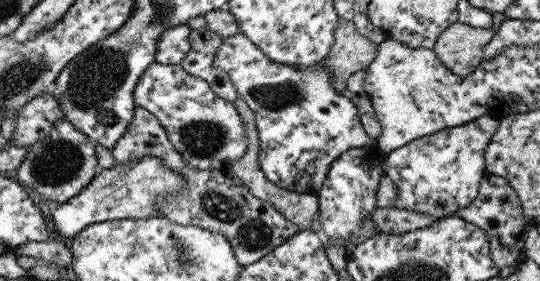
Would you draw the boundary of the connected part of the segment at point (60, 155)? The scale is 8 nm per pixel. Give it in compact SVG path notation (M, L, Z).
M65 119L54 123L48 136L26 146L26 149L28 152L17 169L17 179L48 201L66 203L88 186L99 172L98 156L92 140Z

